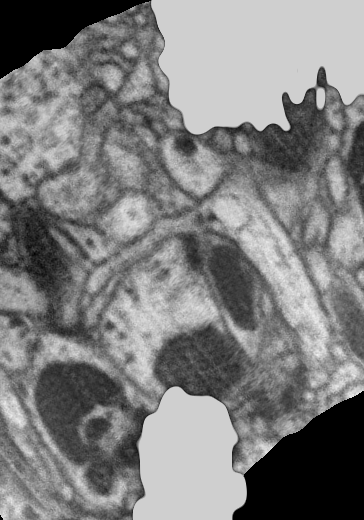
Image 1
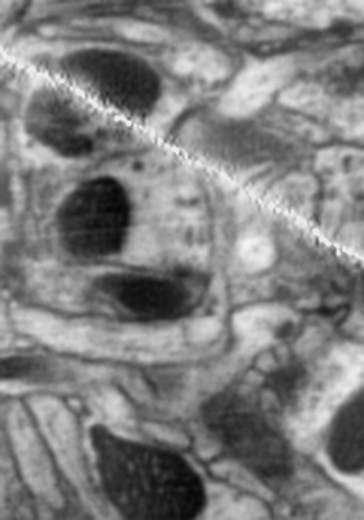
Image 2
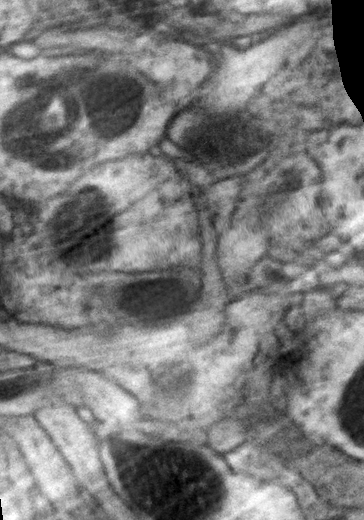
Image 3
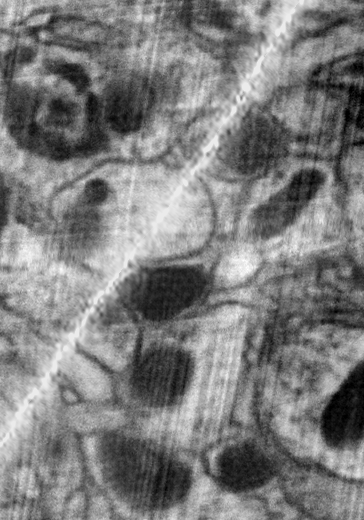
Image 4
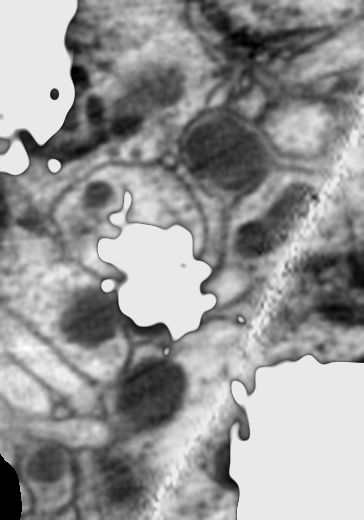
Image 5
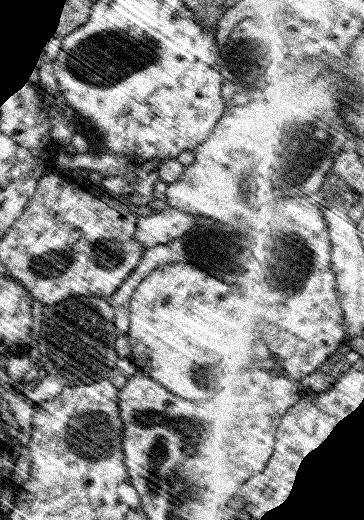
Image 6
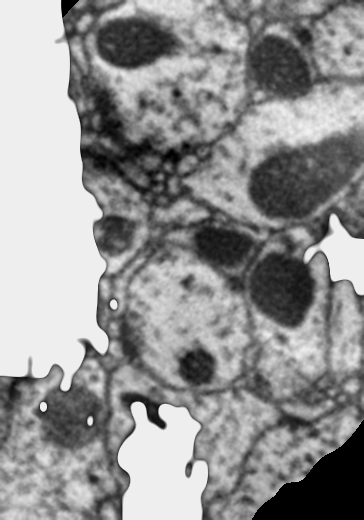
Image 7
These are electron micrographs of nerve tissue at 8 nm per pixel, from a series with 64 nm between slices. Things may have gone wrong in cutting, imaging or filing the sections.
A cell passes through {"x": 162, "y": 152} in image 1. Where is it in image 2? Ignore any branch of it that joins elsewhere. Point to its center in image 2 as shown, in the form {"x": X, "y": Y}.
{"x": 182, "y": 391}

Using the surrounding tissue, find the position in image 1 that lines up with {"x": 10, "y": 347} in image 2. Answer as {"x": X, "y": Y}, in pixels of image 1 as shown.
{"x": 352, "y": 363}

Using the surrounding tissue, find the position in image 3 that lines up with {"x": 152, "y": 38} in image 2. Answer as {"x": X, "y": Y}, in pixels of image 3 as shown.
{"x": 131, "y": 46}

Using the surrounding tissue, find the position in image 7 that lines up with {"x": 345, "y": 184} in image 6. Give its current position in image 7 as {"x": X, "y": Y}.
{"x": 351, "y": 217}

